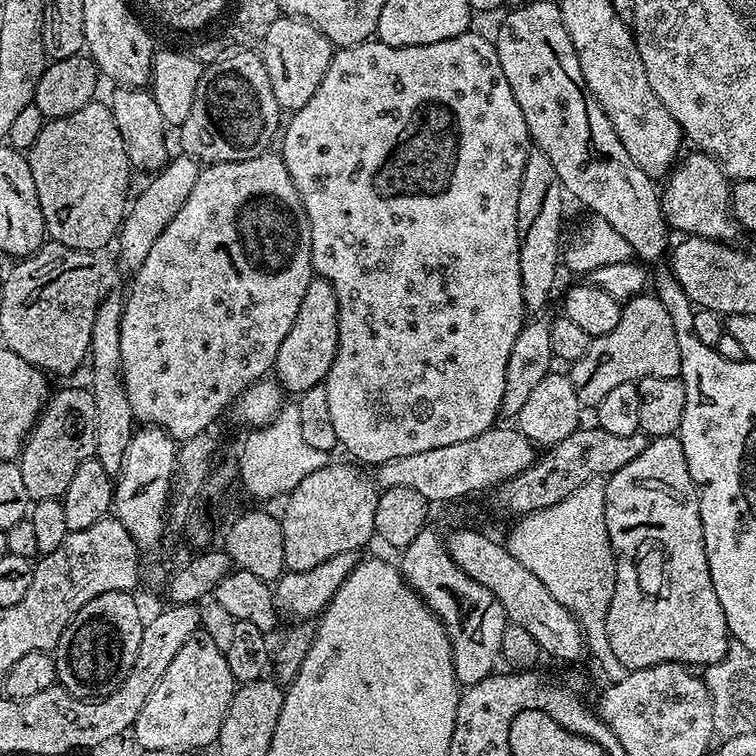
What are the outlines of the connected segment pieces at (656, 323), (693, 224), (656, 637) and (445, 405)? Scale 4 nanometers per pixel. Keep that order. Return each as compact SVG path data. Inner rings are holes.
M654 294L632 297L621 307L618 326L614 326L610 334L595 337L586 354L574 361L566 374L582 406L594 406L602 402L606 393L614 390L614 386L622 386L622 382L635 382L647 376L679 377L678 334L674 334L674 322L670 322L666 306L662 306Z
M692 150L686 156L668 173L660 192L660 209L664 211L669 229L676 231L677 228L684 232L680 234L685 237L700 236L703 240L735 241L738 225L728 206L732 189L720 163L713 156L707 156L699 150Z
M679 435L649 439L646 450L638 458L607 477L604 489L606 530L616 555L616 589L606 614L610 650L629 670L666 663L717 664L728 653L730 633L726 614L722 614L722 602L718 602L718 594L714 594L702 534L700 495L694 478L690 478L690 466L686 466Z
M469 30L469 31L467 31L467 32L463 32L463 33L462 33L462 34L458 34L458 35L457 35L457 36L455 36L455 37L454 37L454 38L446 38L446 42L430 42L430 43L429 43L429 44L427 44L427 45L426 45L426 46L402 46L402 47L401 47L401 48L399 48L399 47L398 47L398 46L390 46L390 45L389 45L389 44L383 44L383 43L382 43L382 41L381 41L381 40L379 40L379 38L369 38L369 39L367 39L367 40L363 40L363 41L362 41L362 43L361 43L361 44L351 44L351 45L350 45L350 46L346 46L346 47L345 47L345 48L341 48L341 47L337 47L337 48L336 48L336 49L335 49L335 51L333 51L333 54L332 54L332 61L331 61L331 62L330 62L330 66L329 66L329 67L328 67L328 69L327 69L327 70L326 70L326 74L322 74L322 82L321 82L321 83L320 83L320 85L319 85L319 86L318 86L318 90L317 90L317 91L316 91L316 93L315 93L315 94L314 94L314 98L310 98L310 102L306 102L306 106L302 106L302 107L301 107L301 108L298 108L298 109L295 109L295 111L293 111L293 112L292 112L292 113L291 113L291 115L289 115L289 116L292 116L292 117L290 117L290 118L289 118L289 120L288 120L288 117L287 117L287 120L286 120L286 123L285 123L285 124L284 124L284 125L283 125L283 128L282 128L282 140L283 140L283 136L284 136L284 152L283 152L283 151L282 151L282 159L283 159L283 162L284 162L284 165L285 165L285 166L286 166L286 170L290 170L290 178L291 178L291 179L292 179L292 181L293 181L293 182L294 182L294 184L295 184L295 186L296 186L296 189L297 189L297 190L298 190L298 194L299 194L299 195L300 195L300 197L301 197L301 198L302 198L302 204L303 204L303 206L304 206L304 209L305 209L305 210L306 210L306 214L307 214L307 215L308 215L308 221L309 221L309 222L310 222L310 238L311 238L311 239L312 239L312 270L313 270L313 273L315 273L315 275L316 275L316 276L317 276L317 277L319 277L319 279L322 279L322 280L325 280L325 281L326 281L326 282L330 282L330 286L331 286L331 287L332 287L332 289L333 289L333 290L334 290L334 294L335 294L335 295L336 295L336 297L337 297L337 298L338 298L338 350L337 350L337 351L336 351L336 357L335 357L335 358L334 358L334 362L333 362L333 363L332 363L332 365L331 365L331 366L330 366L330 374L329 374L329 375L328 375L328 377L327 377L327 378L326 378L326 379L324 379L324 382L323 382L323 386L324 386L324 389L325 389L325 390L326 390L326 402L327 402L327 404L328 404L328 405L329 405L329 406L330 406L330 422L331 422L331 423L332 423L332 425L333 425L333 426L334 426L334 434L338 434L338 445L339 445L339 447L340 447L340 448L341 448L341 449L343 449L343 448L345 448L345 450L346 450L346 451L348 451L348 452L349 452L349 454L350 454L350 455L352 455L352 456L353 456L353 457L352 457L352 456L349 456L349 457L351 457L351 459L352 459L352 460L353 460L353 461L356 461L356 462L359 462L359 463L360 463L360 464L361 464L361 465L364 465L364 466L375 466L375 465L377 465L377 464L385 464L385 463L386 463L386 462L390 462L390 461L391 461L391 460L393 460L393 459L394 459L394 458L406 458L406 454L418 454L418 453L419 453L419 452L420 452L420 451L422 451L422 450L438 450L438 446L454 446L454 442L466 442L466 438L478 438L478 434L482 434L482 433L483 433L483 432L485 432L485 430L487 430L487 429L488 429L488 428L490 428L490 427L493 427L493 425L495 425L495 424L496 424L496 423L497 423L497 420L498 420L498 417L499 417L499 416L500 416L500 407L501 407L501 406L502 406L502 398L503 398L503 397L504 397L504 391L505 391L505 390L506 390L506 374L507 374L507 373L508 373L508 363L509 363L509 362L510 362L510 350L514 350L514 342L515 342L515 341L516 341L516 339L517 339L517 338L518 338L518 334L519 334L519 333L520 333L520 331L521 331L521 330L523 330L523 329L524 329L524 326L525 326L525 323L526 323L526 309L525 309L525 307L524 307L524 299L523 299L523 298L522 298L522 270L521 270L521 269L520 269L520 231L519 231L519 230L518 230L518 190L519 190L519 189L520 189L520 187L521 187L521 186L522 186L522 170L523 170L523 169L524 169L524 167L525 167L525 166L526 166L526 158L527 158L527 157L528 157L528 154L529 154L529 151L530 151L530 137L529 137L529 134L528 134L528 127L527 127L527 126L526 126L526 118L522 118L522 110L521 110L521 108L519 108L519 107L518 107L518 102L517 102L517 100L516 100L516 99L515 99L515 98L514 98L514 90L510 90L510 82L506 82L506 74L502 74L502 62L498 62L498 50L497 50L497 49L496 49L496 45L495 45L495 43L493 43L493 41L492 41L492 40L491 40L491 39L489 39L489 37L488 37L488 40L487 40L487 38L486 38L486 37L484 37L484 36L479 36L479 34L478 34L478 33L476 33L476 32L475 32L475 30Z

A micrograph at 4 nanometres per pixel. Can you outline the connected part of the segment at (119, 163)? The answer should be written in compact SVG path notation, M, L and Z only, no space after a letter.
M100 103L87 104L66 118L47 121L42 134L38 134L38 142L34 142L27 153L30 174L34 174L34 186L38 190L38 206L42 206L45 233L55 243L87 252L100 252L117 239L120 223L130 203L128 183L134 175L128 162L128 147L124 145L118 122L114 122L111 107Z

